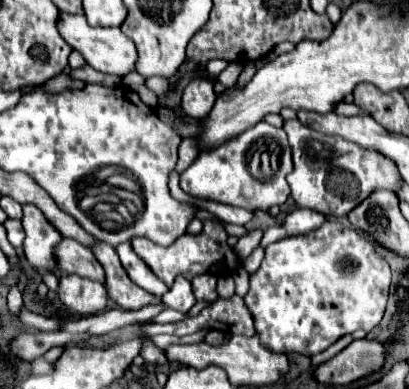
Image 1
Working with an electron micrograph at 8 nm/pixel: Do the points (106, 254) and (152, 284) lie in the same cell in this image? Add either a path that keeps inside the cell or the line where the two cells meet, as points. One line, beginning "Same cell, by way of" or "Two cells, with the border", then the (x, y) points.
Two cells, with the border (115, 247), (115, 252), (117, 252), (129, 278), (143, 290), (162, 297)

